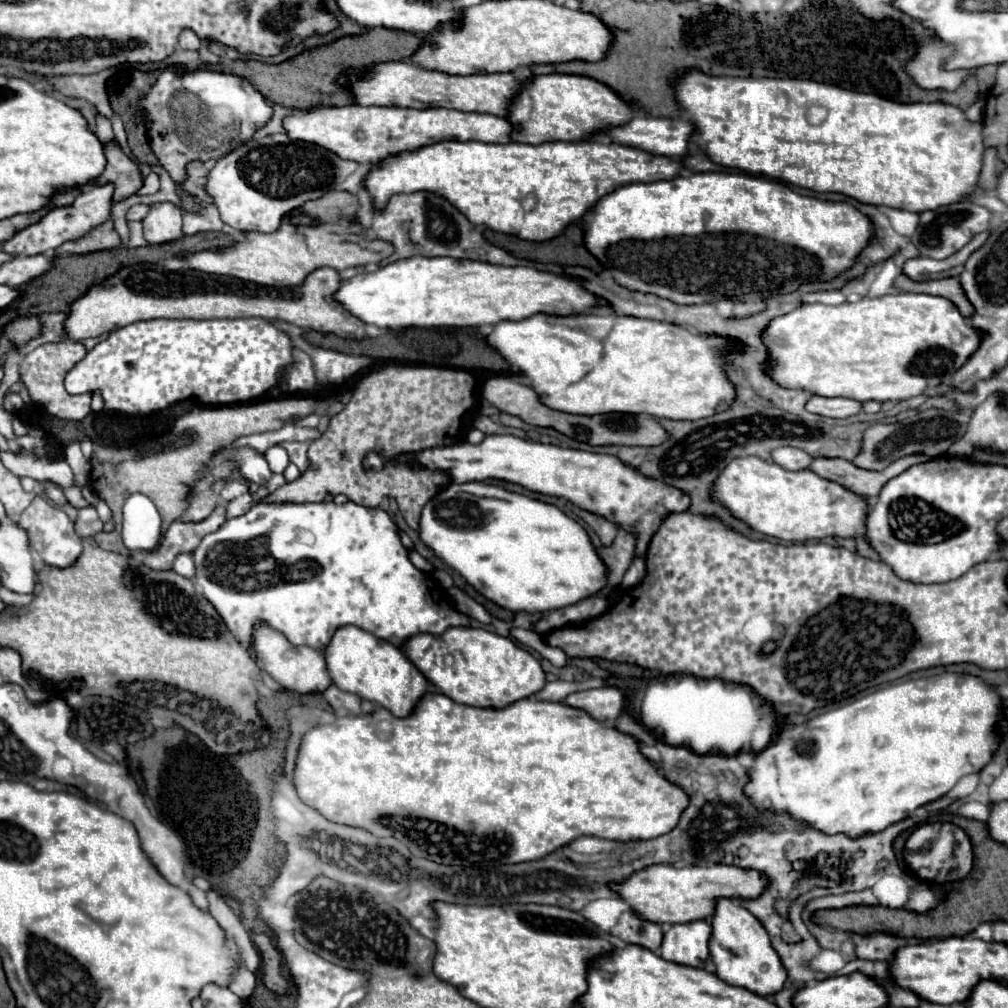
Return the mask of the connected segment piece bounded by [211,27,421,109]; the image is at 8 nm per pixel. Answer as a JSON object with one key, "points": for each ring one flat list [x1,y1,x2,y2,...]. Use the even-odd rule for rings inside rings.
{"points":[[369,27,367,31,359,35,347,35,329,45,307,49,279,65,269,65,261,61,233,61,229,67,213,65,211,69,223,69,225,73,235,73,251,81,255,89,259,89,267,101,285,105,289,109,309,109,315,105,351,105,355,103,353,95,337,83,339,75,347,67,369,67,373,63,409,59,419,45,421,45,421,39,407,31]]}

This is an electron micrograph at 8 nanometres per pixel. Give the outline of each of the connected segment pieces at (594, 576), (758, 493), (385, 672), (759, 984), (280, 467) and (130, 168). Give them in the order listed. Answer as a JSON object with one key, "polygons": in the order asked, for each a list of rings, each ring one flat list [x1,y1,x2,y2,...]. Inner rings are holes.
{"polygons":[[[451,483,447,489,441,489,421,511,419,537,439,559,459,571,483,597,509,611,553,611,595,595,607,583,605,565,593,549,587,531,579,523,569,519,555,505,509,493,487,483]],[[735,457,711,483,709,499,747,523,753,531,783,541,809,541,829,535,863,537,869,505,863,497,843,489,839,483,821,479,813,471,787,471,777,463,759,457]],[[355,625,339,627,323,649,323,657,331,681,341,691,357,693,361,699,369,699,379,707,389,709,397,717,407,717,419,697,429,691,427,679,419,673,419,669,415,669,403,651]],[[721,897,715,903,711,927,713,927,713,933,711,933,711,941,709,941,709,953,717,967,715,973,723,981,727,981,729,985,745,987,761,997,775,995,779,989,783,989,783,985,787,981,787,973,779,961,779,955,771,947,767,931,745,907,739,905,737,899]],[[273,445,265,451,265,459,271,467,273,473,283,473,285,467,289,465,289,457,287,457,287,451,281,447,281,445]],[[115,139,109,143,103,143,103,151,107,157,107,167,95,181,89,181,85,187,97,187,97,185,113,183,115,185,113,203,135,195,143,187,139,163,135,159,131,159,129,155,125,155,119,141,115,141]]]}

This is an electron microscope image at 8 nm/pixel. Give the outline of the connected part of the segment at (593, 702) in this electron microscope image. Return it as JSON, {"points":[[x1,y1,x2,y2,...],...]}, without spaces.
{"points":[[615,687,577,691,567,695,563,703,569,707,587,711,595,721,601,721,601,723,615,721,625,711,625,697]]}

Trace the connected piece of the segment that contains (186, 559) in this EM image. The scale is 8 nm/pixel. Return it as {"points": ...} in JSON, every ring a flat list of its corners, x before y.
{"points":[[179,553,179,557,175,557,173,561,173,567,171,567,175,573,183,575,183,577,193,577,195,575,195,565,193,565,193,559,187,555,187,553]]}

